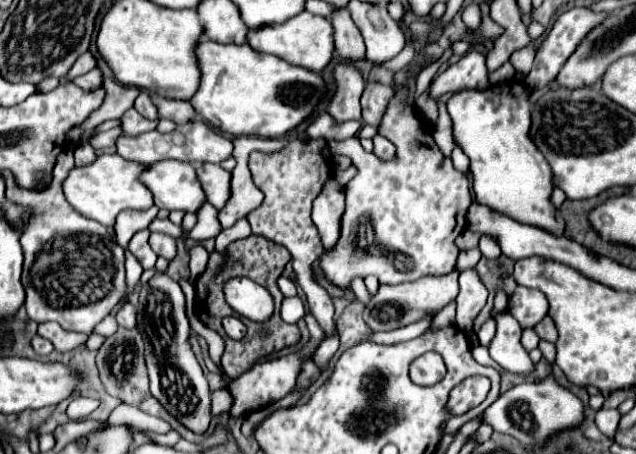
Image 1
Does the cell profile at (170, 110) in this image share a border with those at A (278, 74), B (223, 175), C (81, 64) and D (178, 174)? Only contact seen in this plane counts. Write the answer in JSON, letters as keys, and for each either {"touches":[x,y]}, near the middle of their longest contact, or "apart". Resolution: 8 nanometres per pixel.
{"A":{"touches":[194,109]},"B":"apart","C":"apart","D":"apart"}

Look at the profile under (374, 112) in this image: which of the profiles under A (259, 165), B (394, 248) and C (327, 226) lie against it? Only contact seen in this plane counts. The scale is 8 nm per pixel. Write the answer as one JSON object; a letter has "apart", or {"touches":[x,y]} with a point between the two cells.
{"A":"apart","B":{"touches":[386,107]},"C":"apart"}

